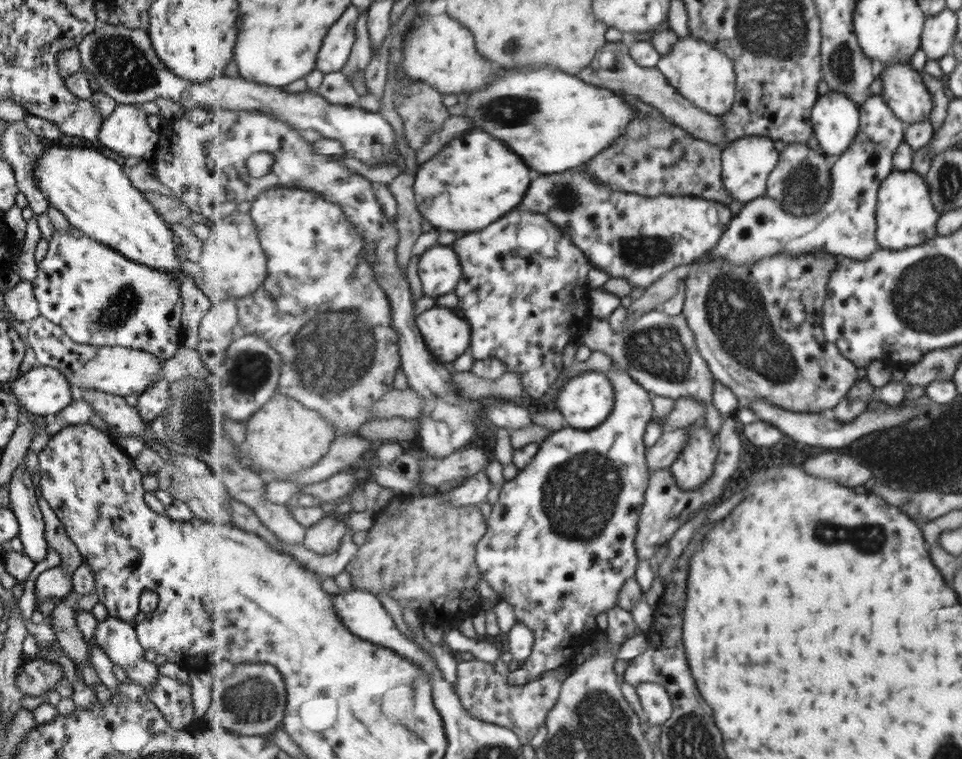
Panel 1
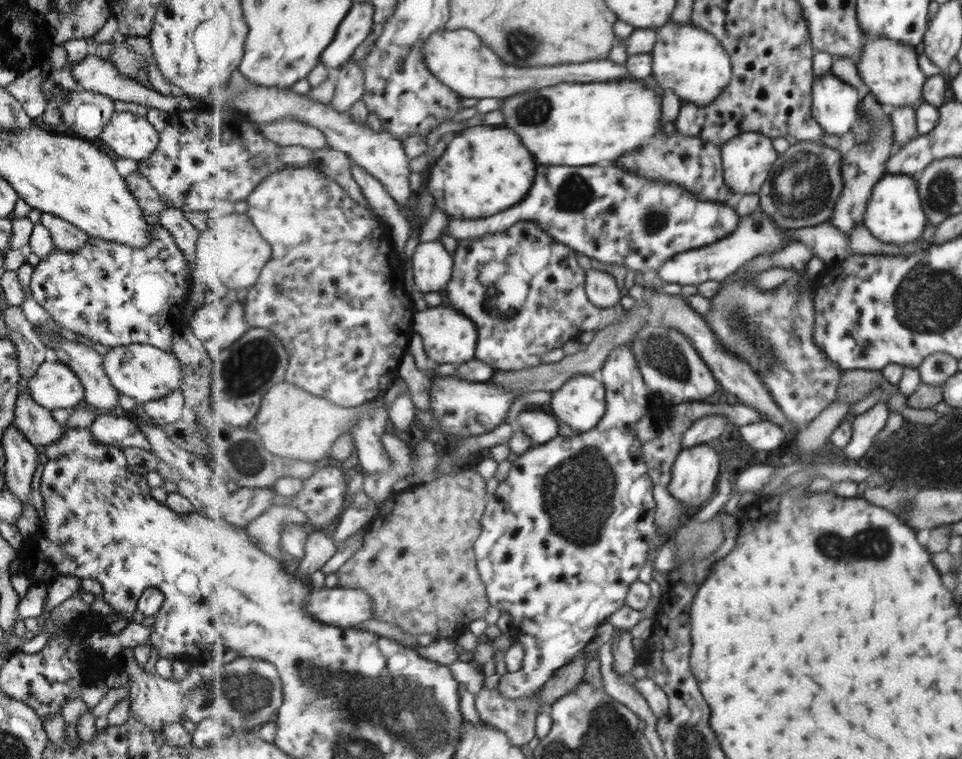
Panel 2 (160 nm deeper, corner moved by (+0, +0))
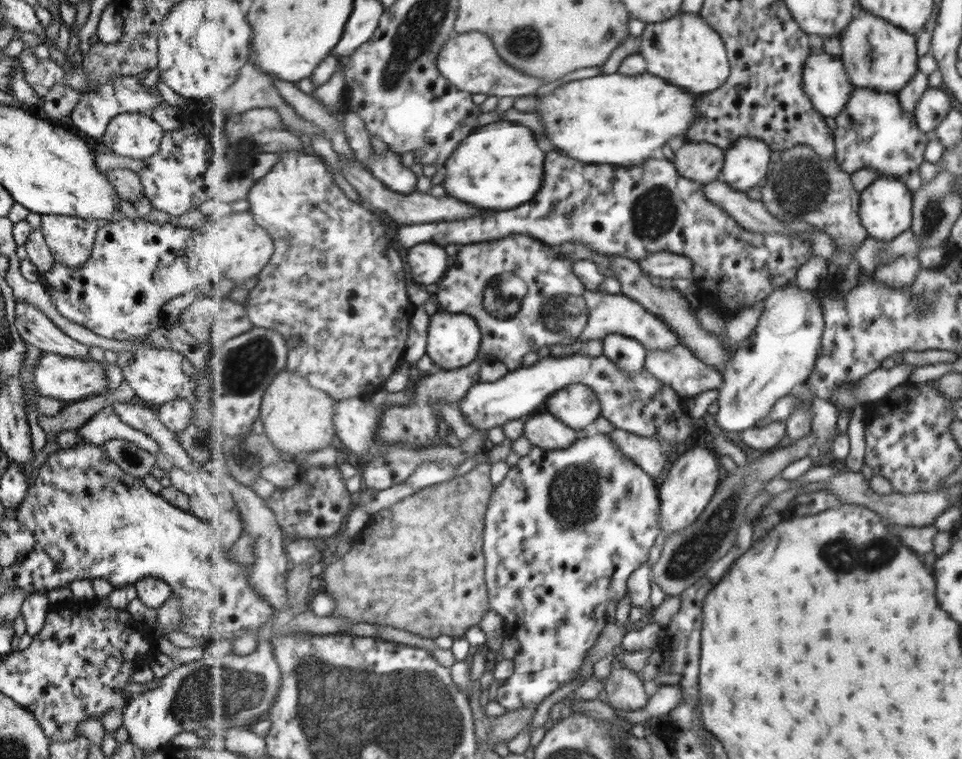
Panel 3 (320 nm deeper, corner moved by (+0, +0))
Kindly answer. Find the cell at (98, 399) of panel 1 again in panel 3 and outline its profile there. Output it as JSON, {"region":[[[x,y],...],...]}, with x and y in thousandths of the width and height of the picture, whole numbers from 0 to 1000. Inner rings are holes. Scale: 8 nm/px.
{"region":[[[15,397],[15,427],[18,441],[30,455],[45,465],[59,466],[68,472],[78,472],[95,477],[91,456],[83,453],[69,443],[61,431],[57,431],[42,408],[32,399]]]}

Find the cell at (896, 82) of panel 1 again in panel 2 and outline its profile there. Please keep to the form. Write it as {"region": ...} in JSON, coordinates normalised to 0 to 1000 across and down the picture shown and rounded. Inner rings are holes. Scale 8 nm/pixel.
{"region":[[[905,43],[898,46],[897,51],[897,70],[890,86],[904,121],[911,126],[912,134],[922,144],[949,141],[947,137],[957,126],[957,111],[962,105],[959,95],[953,90],[950,62]]]}

